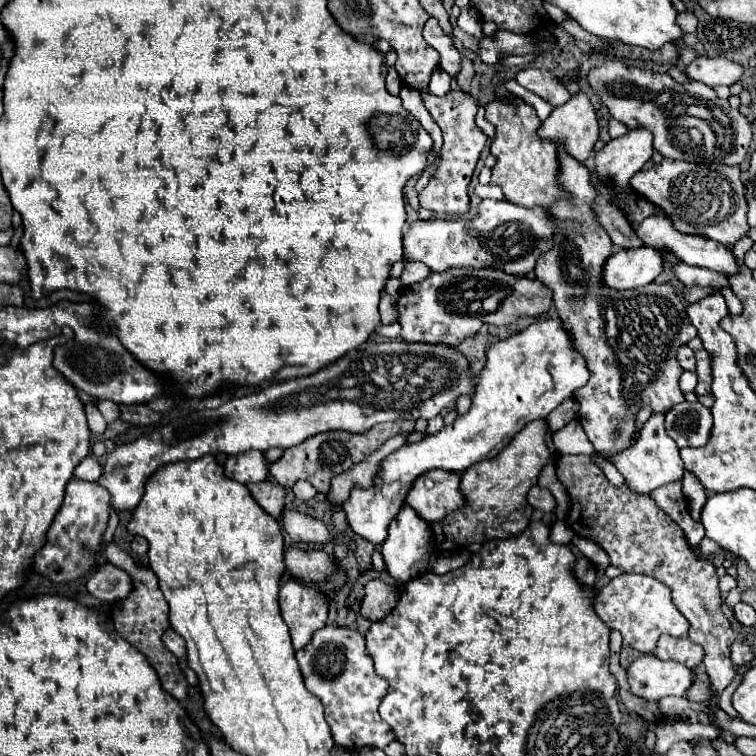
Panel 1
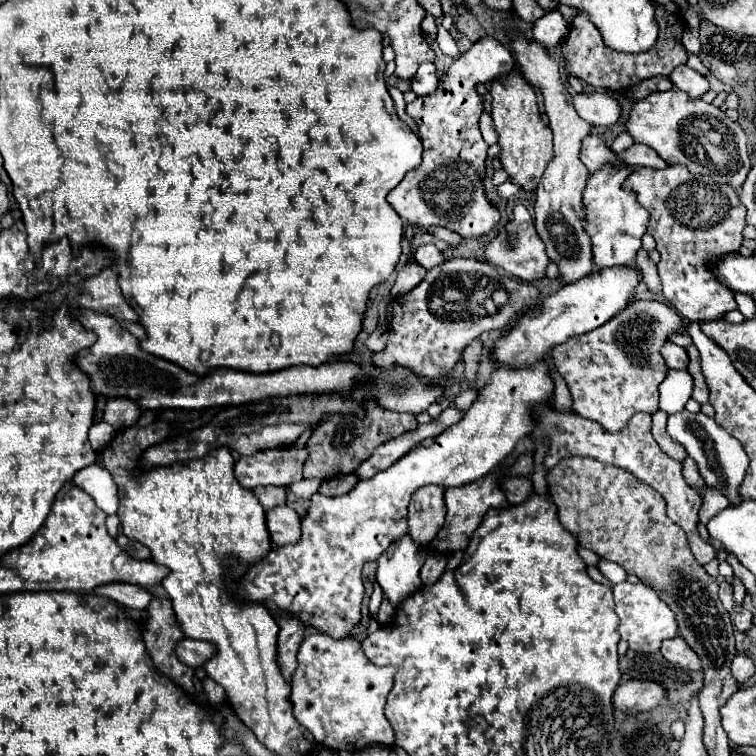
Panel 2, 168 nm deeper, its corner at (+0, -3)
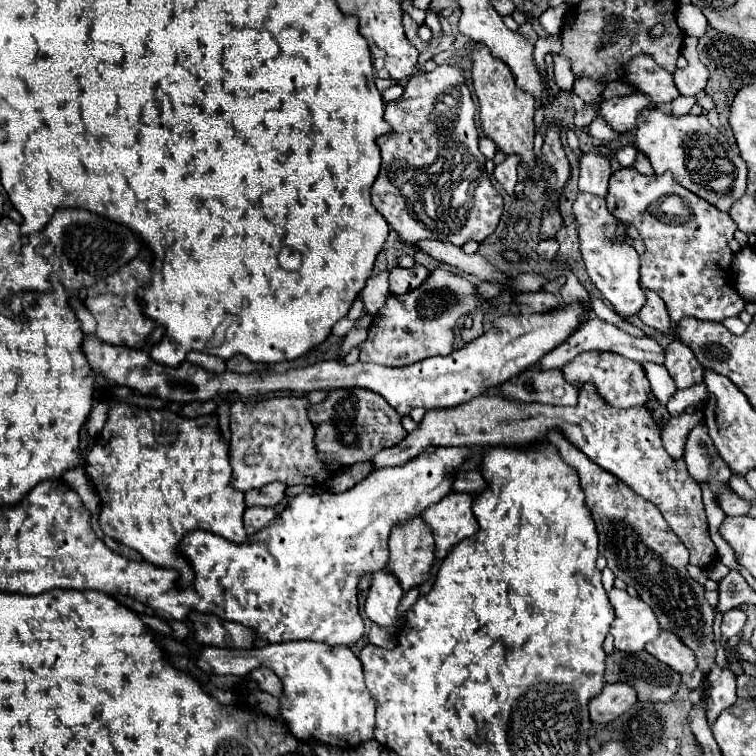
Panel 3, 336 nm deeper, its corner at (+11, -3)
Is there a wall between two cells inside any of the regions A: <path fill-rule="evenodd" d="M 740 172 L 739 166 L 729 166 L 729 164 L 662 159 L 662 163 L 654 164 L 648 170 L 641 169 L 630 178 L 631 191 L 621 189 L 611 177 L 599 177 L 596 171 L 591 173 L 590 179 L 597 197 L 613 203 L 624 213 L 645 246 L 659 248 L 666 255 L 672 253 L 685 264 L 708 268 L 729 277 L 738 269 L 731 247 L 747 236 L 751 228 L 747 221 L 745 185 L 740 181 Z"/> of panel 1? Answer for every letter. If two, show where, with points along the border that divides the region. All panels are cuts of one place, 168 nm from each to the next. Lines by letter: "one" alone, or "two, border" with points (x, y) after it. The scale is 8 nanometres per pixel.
A: two, border (631, 190), (639, 193), (653, 205), (656, 205), (679, 231), (710, 237), (730, 248)

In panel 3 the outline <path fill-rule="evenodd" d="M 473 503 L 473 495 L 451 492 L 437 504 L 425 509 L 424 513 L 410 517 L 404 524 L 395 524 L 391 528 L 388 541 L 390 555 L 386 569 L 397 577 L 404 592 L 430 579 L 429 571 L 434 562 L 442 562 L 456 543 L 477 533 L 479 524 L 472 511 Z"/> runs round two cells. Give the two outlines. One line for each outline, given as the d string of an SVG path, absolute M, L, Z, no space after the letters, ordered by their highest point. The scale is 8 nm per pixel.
M451 492L420 514L433 533L434 555L438 563L445 559L456 543L471 537L479 530L472 511L473 503L473 495Z
M420 514L405 520L404 524L395 524L391 528L388 544L390 555L386 569L394 577L397 577L398 584L401 585L404 592L409 590L410 587L420 586L421 583L430 579L429 571L436 562L435 542L431 528L427 526Z

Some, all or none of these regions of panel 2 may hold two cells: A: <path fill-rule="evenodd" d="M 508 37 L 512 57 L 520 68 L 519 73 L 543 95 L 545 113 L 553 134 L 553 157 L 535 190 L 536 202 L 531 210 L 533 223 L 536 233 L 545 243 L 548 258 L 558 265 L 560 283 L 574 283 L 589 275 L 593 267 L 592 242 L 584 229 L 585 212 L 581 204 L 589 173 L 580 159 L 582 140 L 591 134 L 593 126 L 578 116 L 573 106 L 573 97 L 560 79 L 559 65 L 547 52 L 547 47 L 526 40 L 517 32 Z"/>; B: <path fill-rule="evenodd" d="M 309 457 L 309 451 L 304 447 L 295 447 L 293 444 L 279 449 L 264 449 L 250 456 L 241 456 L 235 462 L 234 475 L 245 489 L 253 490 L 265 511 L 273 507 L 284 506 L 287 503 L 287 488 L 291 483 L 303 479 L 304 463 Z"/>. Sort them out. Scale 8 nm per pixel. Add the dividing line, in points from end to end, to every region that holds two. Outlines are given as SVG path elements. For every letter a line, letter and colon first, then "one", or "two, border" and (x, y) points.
A: one
B: two, border (286, 488), (280, 485), (269, 484), (255, 486), (252, 489)

